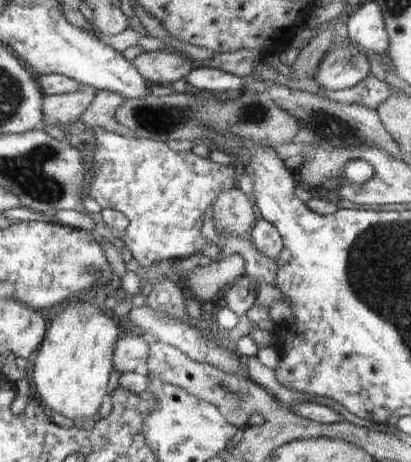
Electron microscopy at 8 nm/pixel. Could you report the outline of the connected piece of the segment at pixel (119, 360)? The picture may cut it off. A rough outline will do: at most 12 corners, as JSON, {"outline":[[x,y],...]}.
{"outline":[[123,337],[114,347],[114,369],[135,371],[148,359],[150,339]]}

